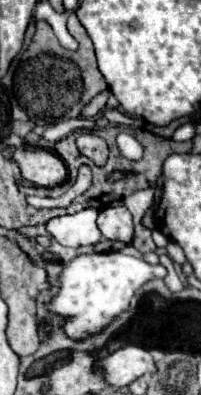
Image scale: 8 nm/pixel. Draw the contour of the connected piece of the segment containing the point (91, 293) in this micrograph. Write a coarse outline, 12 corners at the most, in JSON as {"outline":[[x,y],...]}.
{"outline":[[122,252],[64,264],[50,314],[84,340],[128,310],[134,292],[166,278],[162,264]]}

